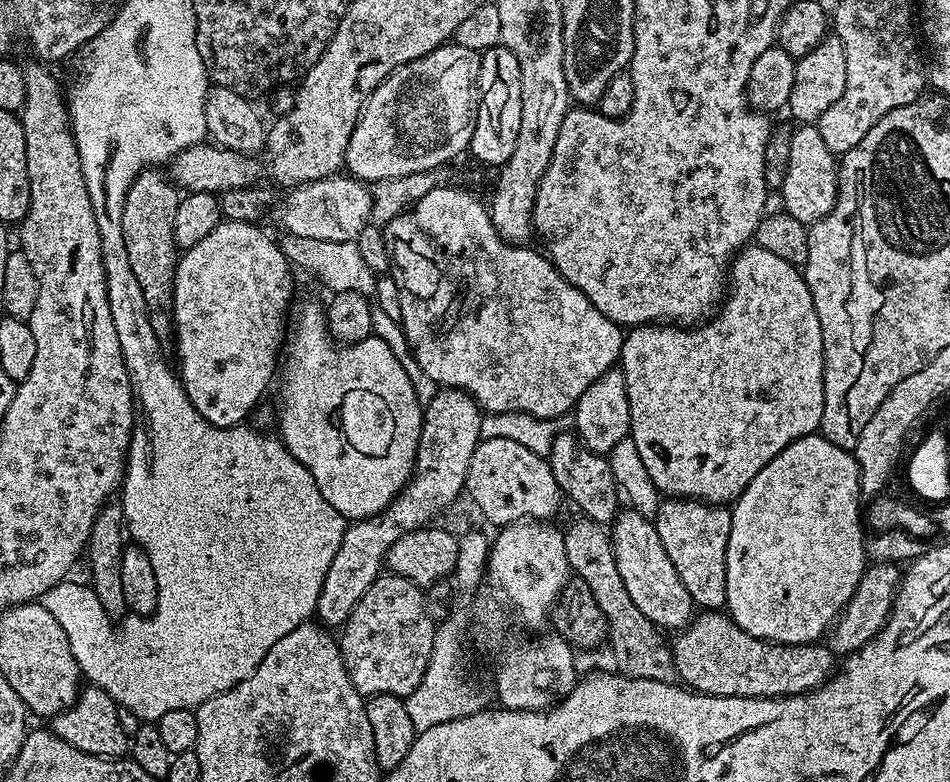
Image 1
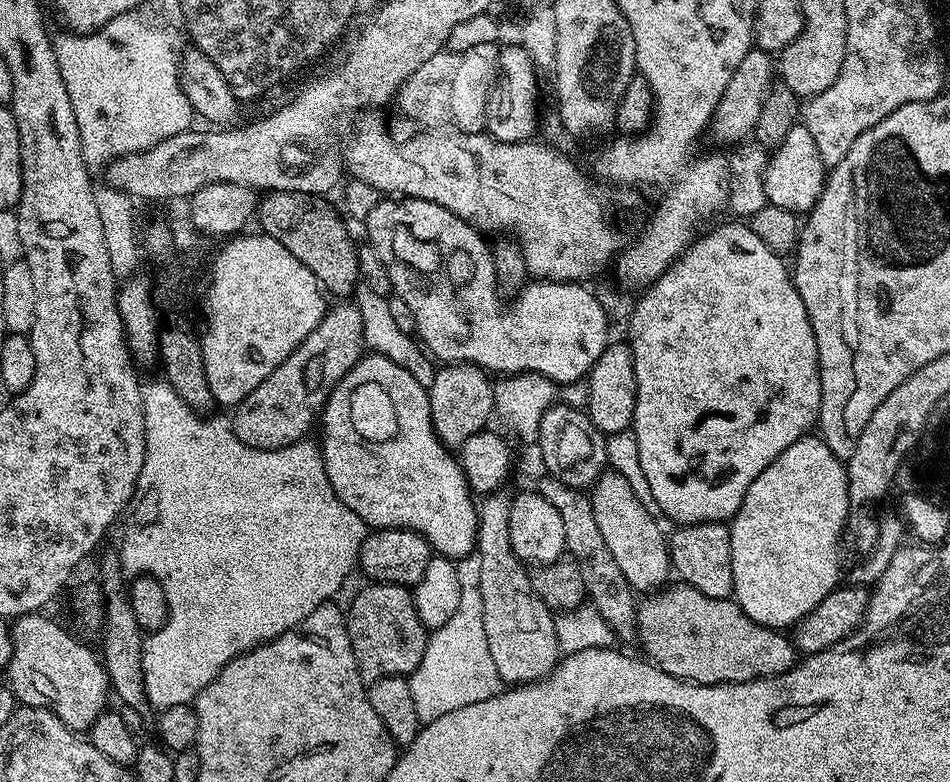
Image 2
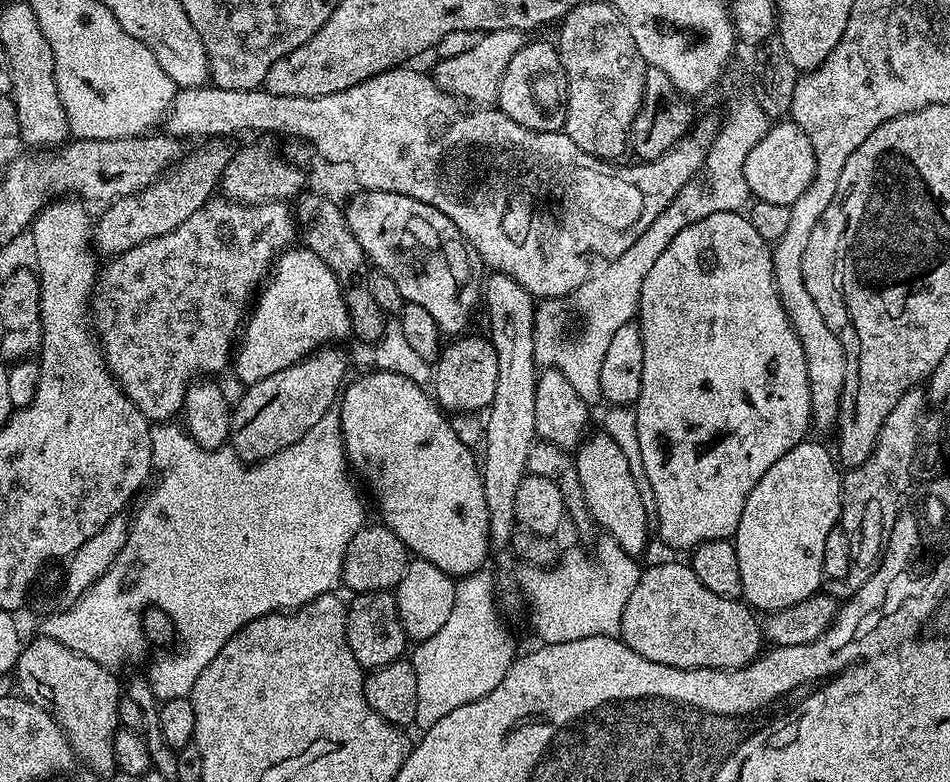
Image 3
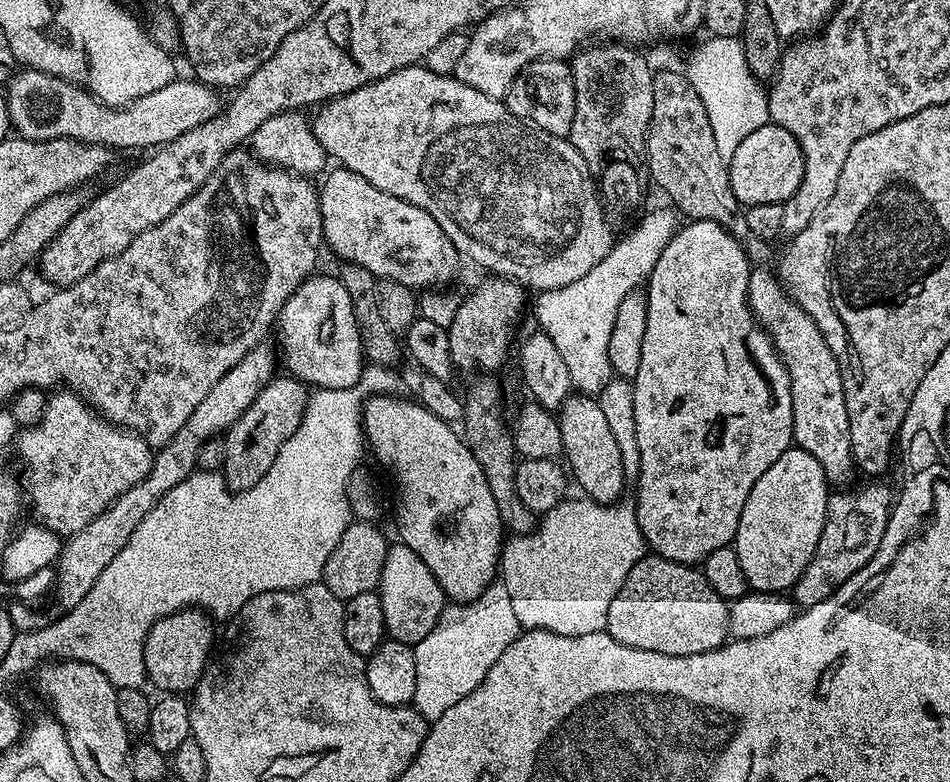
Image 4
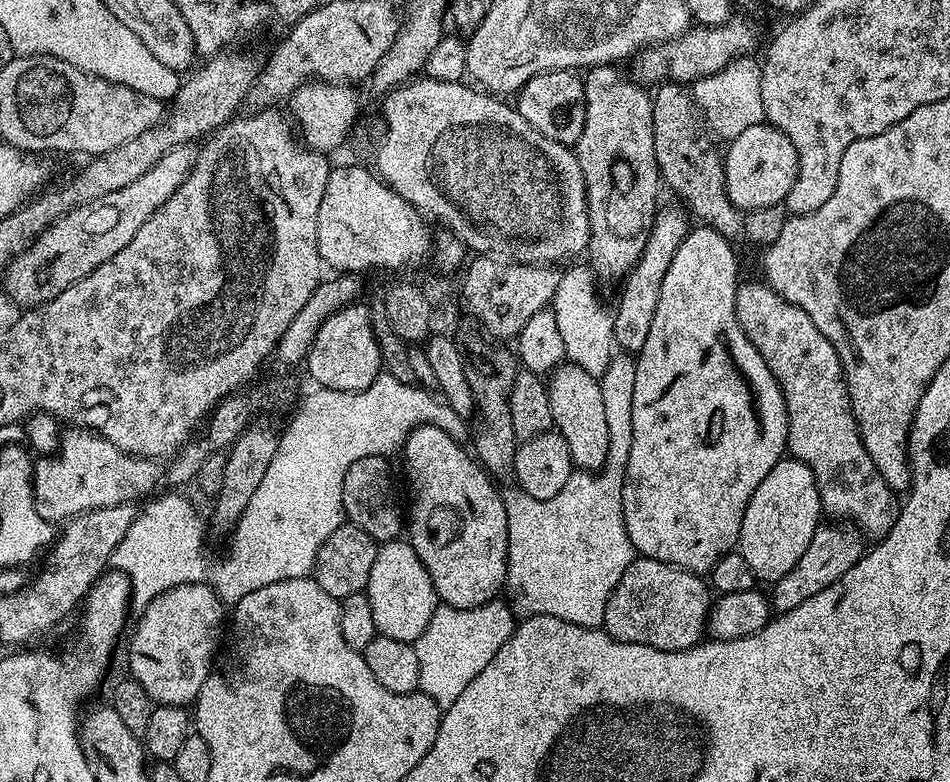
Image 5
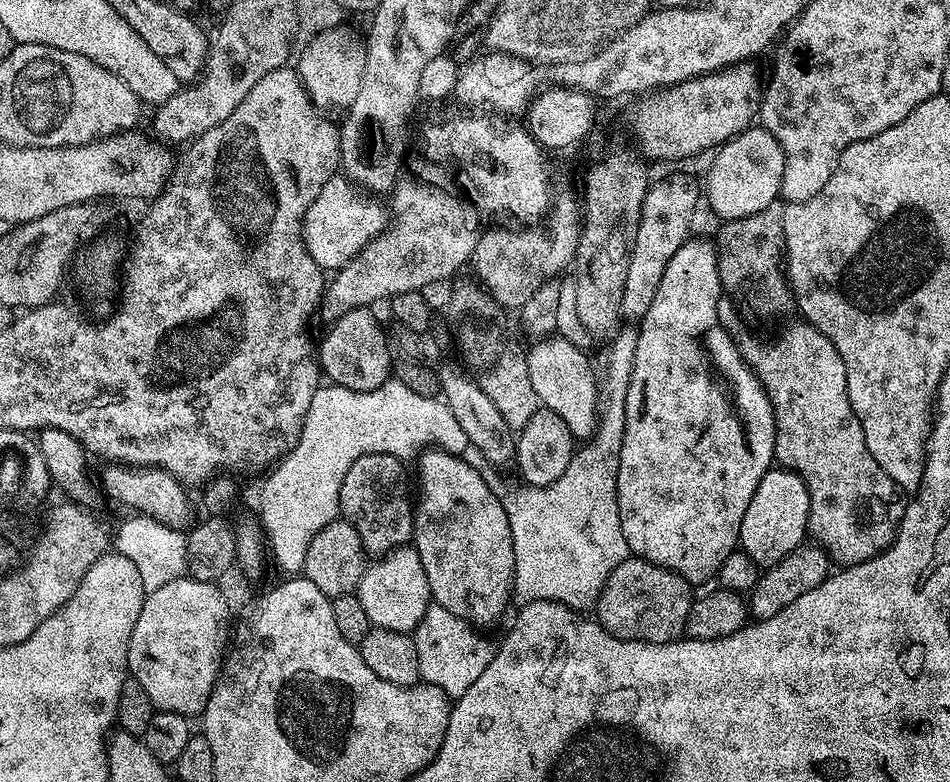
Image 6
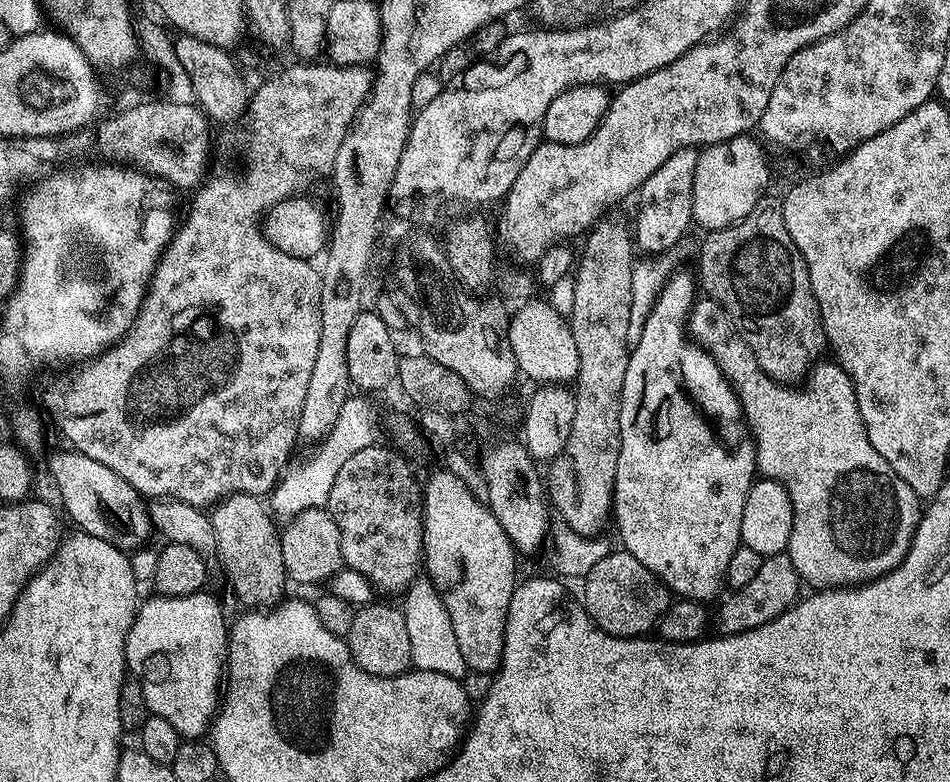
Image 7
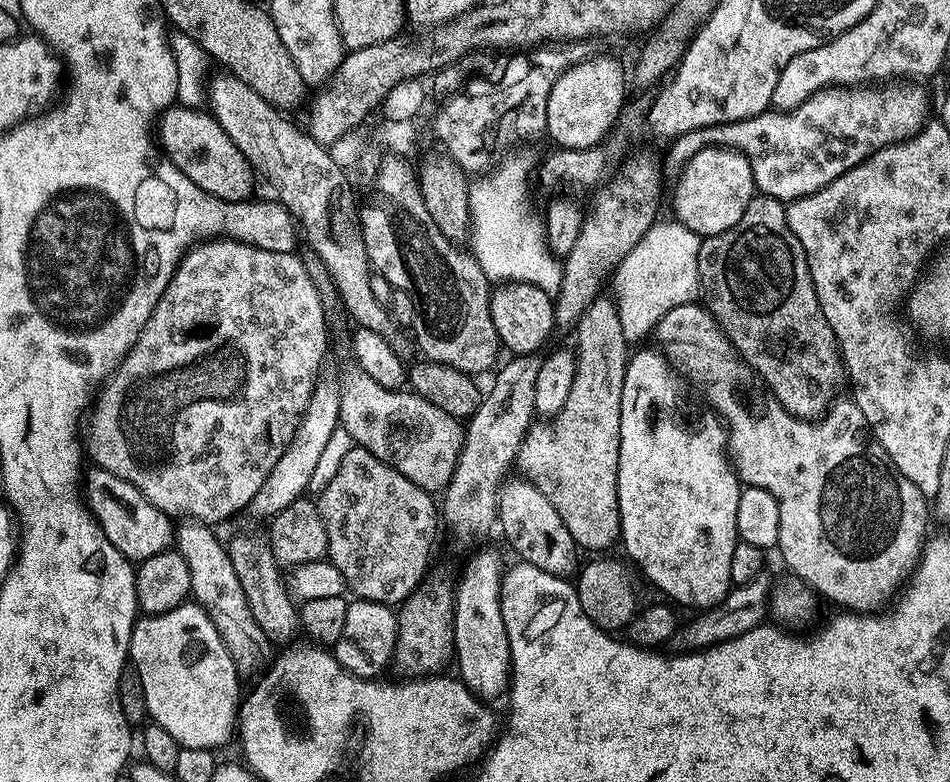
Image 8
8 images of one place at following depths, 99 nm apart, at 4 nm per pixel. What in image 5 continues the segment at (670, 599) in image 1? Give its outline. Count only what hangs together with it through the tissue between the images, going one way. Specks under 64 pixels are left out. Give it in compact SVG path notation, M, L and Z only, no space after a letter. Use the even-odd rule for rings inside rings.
M565 362L551 373L546 389L555 431L564 437L573 465L580 470L599 469L608 453L606 410L602 407L599 379L586 374L578 365Z

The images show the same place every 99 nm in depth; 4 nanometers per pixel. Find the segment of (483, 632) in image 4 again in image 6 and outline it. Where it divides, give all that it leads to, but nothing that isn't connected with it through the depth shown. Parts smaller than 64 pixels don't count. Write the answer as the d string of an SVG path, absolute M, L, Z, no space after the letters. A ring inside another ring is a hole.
M432 602L422 614L412 641L418 650L418 670L420 680L425 684L438 686L450 698L459 698L474 686L475 680L490 666L494 655L494 644L482 636L478 636L473 625L467 620L458 618L458 614L450 614L440 604Z

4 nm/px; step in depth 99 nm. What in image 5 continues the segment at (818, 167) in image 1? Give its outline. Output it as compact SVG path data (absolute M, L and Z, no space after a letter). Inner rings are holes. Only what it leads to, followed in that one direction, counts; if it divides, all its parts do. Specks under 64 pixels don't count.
M765 122L750 126L750 130L742 130L742 134L735 136L727 148L728 153L724 152L722 159L726 194L730 202L739 210L783 204L798 174L798 154L794 150L794 142Z

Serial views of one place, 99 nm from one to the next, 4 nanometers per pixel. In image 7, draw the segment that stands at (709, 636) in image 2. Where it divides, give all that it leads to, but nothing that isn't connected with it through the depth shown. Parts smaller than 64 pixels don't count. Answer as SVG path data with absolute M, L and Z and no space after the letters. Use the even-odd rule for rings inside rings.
M623 550L609 551L602 562L595 564L583 577L582 584L582 603L589 618L596 627L611 636L647 637L651 633L648 631L659 625L674 600L673 593L655 574L646 570L638 558Z

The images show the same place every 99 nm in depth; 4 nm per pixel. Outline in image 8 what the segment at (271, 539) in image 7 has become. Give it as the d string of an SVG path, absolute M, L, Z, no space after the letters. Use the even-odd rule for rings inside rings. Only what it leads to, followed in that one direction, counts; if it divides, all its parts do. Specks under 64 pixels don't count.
M263 531L236 532L227 537L226 547L230 562L234 562L234 574L238 574L238 582L242 585L242 594L246 594L250 614L254 614L254 622L258 622L269 641L274 642L278 636L291 637L294 632L292 627L298 624L298 608L295 603L292 605L293 593L286 583L285 573L274 558L272 543L267 535Z

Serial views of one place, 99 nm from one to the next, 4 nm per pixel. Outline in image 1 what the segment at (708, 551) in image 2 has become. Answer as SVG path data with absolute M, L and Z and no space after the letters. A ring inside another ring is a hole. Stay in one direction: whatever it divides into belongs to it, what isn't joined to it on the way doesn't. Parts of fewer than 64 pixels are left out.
M687 498L661 499L654 517L662 550L674 562L686 594L700 610L720 610L726 605L726 546L730 542L731 511L719 504Z

